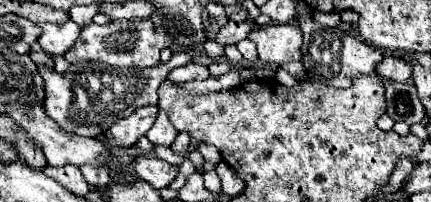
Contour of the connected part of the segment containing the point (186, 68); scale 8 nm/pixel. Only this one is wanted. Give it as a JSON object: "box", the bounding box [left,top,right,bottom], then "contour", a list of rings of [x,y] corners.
{"box":[168,65,208,83],"contour":[[[182,65],[182,67],[176,67],[174,71],[170,71],[168,79],[174,81],[174,83],[180,83],[180,81],[202,81],[208,77],[208,69],[202,67],[202,65]]]}

